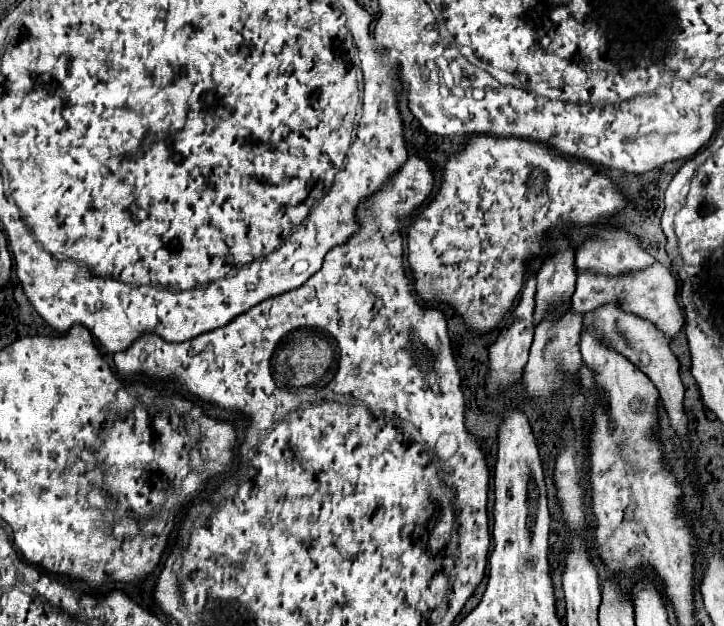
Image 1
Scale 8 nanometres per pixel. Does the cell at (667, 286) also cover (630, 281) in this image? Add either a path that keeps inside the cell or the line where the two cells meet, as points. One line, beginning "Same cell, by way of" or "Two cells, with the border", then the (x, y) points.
Same cell, by way of (649, 278)

